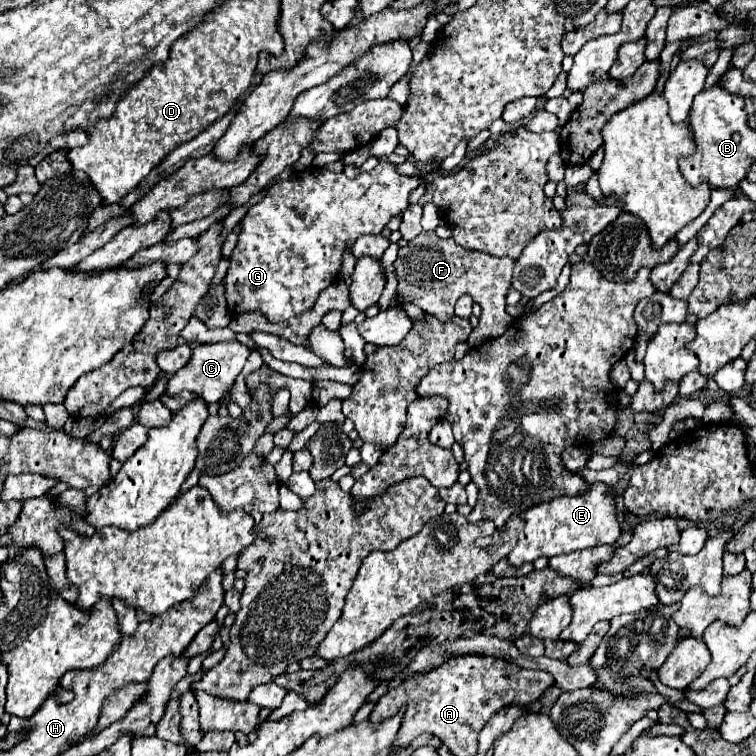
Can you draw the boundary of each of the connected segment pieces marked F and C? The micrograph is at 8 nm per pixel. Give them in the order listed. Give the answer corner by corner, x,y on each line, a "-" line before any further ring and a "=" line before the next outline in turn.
422,231
414,241
400,249
396,261
398,275
398,301
414,303
426,313
442,313
442,299
458,299
470,295
482,307
482,315
474,331
470,333
470,347
476,347
488,339
495,339
508,329
512,317
506,315
506,293
510,289
514,259
492,257
478,251
466,251
456,241
438,239
434,231
=
222,341
222,343
204,343
198,345
188,361
188,365
184,365
184,369
180,369
178,373
174,373
168,381
168,395
178,395
180,391
192,391
196,395
200,395
206,403
214,403
220,401
224,393
228,393
238,377
238,373
242,371
246,359
250,355
250,349
238,341

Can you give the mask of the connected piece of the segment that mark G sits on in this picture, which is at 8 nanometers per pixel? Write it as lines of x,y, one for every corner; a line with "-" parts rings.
382,161
372,171
362,171
354,179
348,179
344,173
308,167
304,171
294,171
288,179
276,183
242,219
242,233
226,273
226,301
230,313
240,315
246,311
262,311
268,321
278,323
312,309
320,291
340,277
344,245
352,245
356,237
364,233
380,233
392,215
398,215
408,207
408,197
420,183
420,175
400,175
394,163

